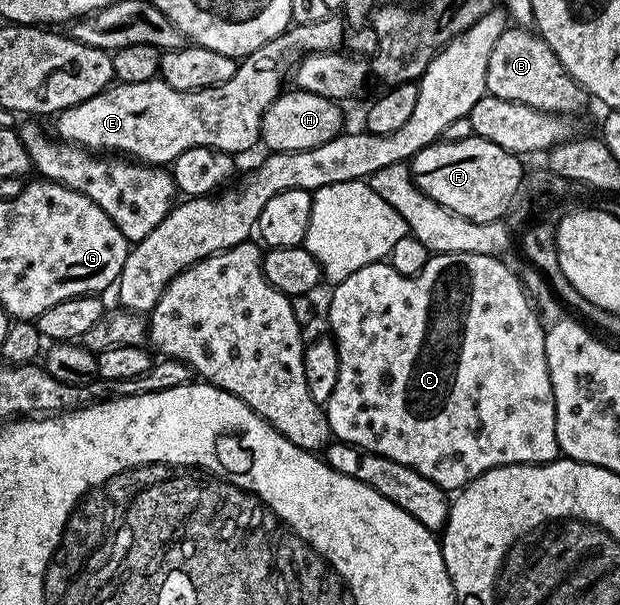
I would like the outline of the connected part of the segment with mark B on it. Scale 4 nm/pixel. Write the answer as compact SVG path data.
M516 24L510 25L495 43L491 60L487 60L485 89L497 98L527 104L548 114L574 116L587 101L584 88L569 75L567 68L563 68L559 56L555 56L544 38L532 29Z

